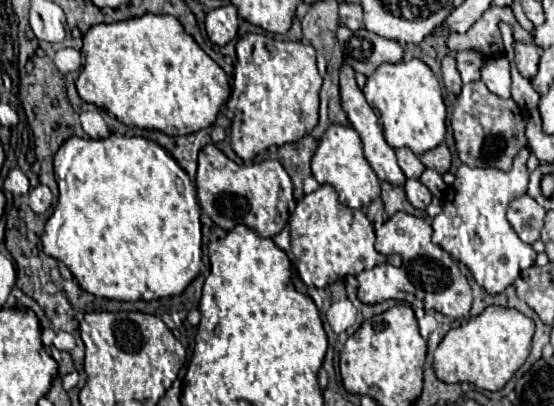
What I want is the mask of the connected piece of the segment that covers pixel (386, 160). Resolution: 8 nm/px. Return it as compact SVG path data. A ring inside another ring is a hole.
M342 62L342 66L340 66L340 98L342 98L342 108L344 108L344 112L346 112L346 116L348 116L348 120L350 120L350 124L352 124L352 128L354 128L354 130L360 134L360 138L362 138L364 156L366 156L366 160L370 162L370 166L374 168L374 172L378 174L378 178L380 178L380 180L386 180L386 182L390 182L390 184L402 186L404 180L406 180L406 176L404 176L404 172L400 170L400 166L398 166L398 162L396 162L394 148L390 148L390 146L386 144L384 134L382 134L382 124L380 124L378 116L374 114L374 110L368 106L368 102L366 102L362 90L358 88L358 84L356 84L356 80L354 80L354 70L350 68L348 62Z

